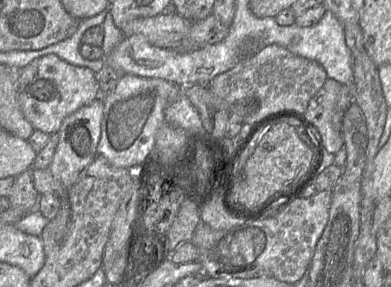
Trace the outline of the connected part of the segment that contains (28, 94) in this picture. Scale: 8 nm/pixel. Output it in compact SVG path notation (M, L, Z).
M48 54L35 59L20 70L18 102L25 118L34 129L48 135L58 133L62 121L81 107L100 97L96 73L87 67L75 66Z

